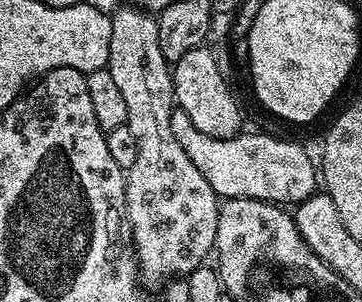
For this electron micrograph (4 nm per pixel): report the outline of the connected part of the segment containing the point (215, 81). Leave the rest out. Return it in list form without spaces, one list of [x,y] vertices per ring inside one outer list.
[[[206,48],[189,50],[180,56],[178,62],[173,63],[174,97],[177,105],[196,124],[200,132],[213,138],[232,138],[243,129],[242,110],[218,67],[218,62],[206,51]]]

